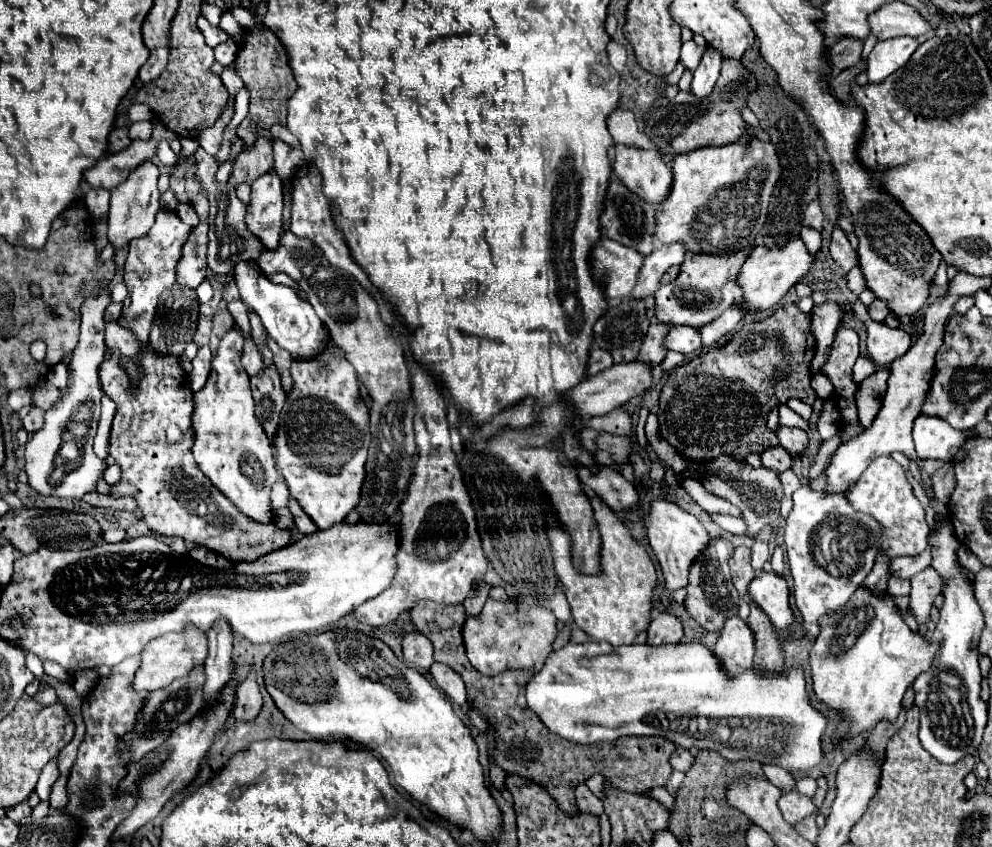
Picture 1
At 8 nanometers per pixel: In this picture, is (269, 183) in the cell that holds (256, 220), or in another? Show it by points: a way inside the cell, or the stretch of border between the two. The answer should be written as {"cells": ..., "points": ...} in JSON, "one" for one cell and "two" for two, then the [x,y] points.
{"cells":"one","points":[[259,200]]}

